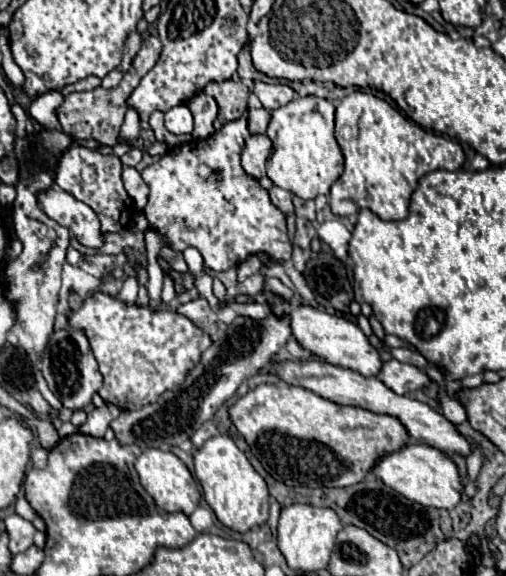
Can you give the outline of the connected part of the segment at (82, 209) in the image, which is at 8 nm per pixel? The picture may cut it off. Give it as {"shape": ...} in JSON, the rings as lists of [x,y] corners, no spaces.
{"shape":[[[54,184],[50,190],[38,194],[38,203],[50,218],[66,226],[80,244],[94,250],[102,248],[104,236],[100,232],[98,216],[84,202],[78,202],[72,194],[66,194]]]}

